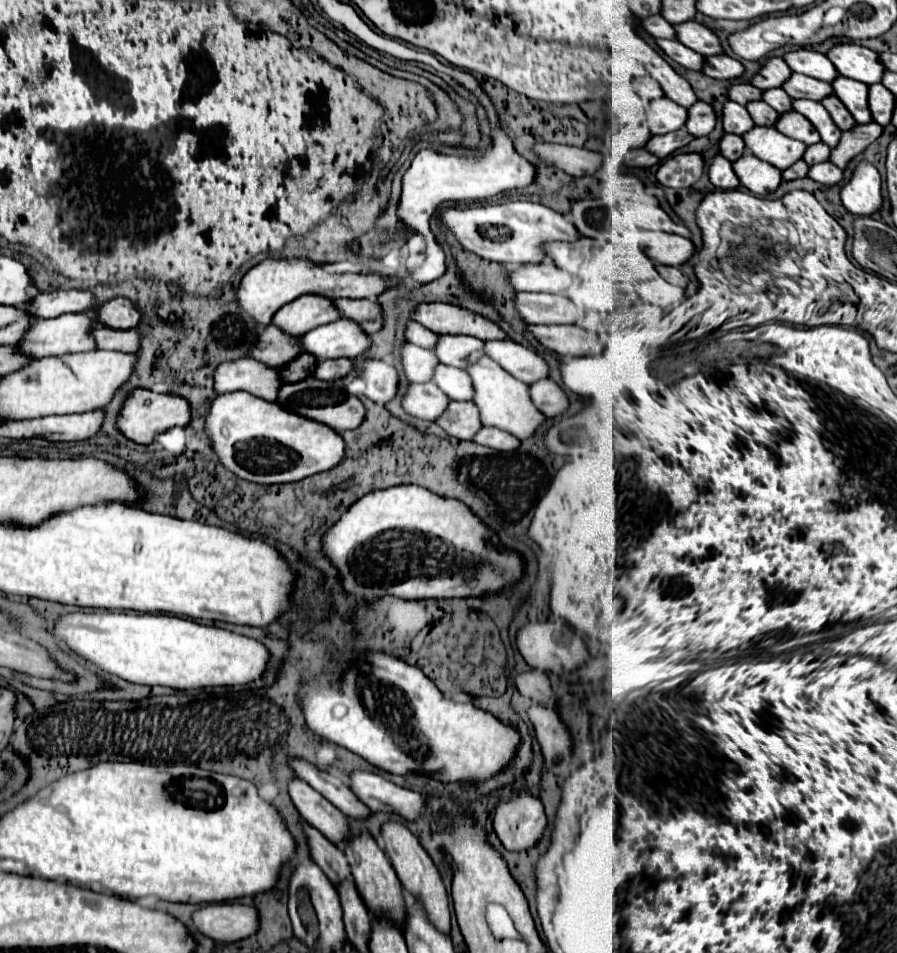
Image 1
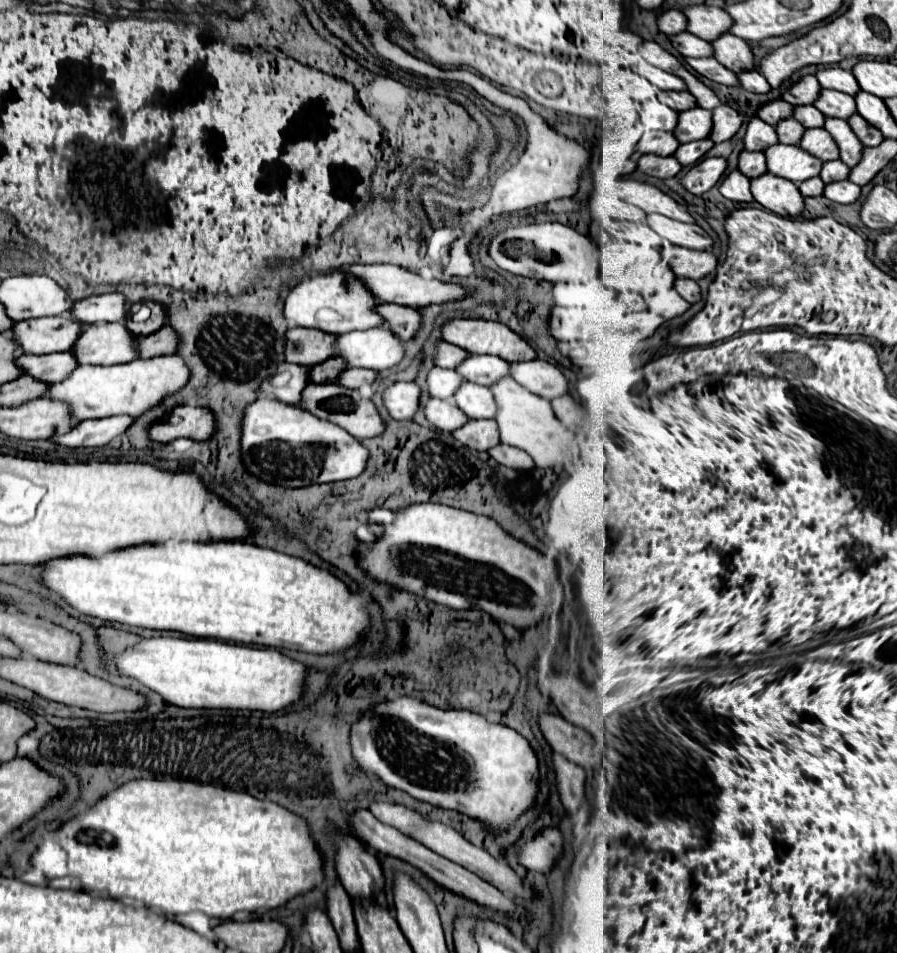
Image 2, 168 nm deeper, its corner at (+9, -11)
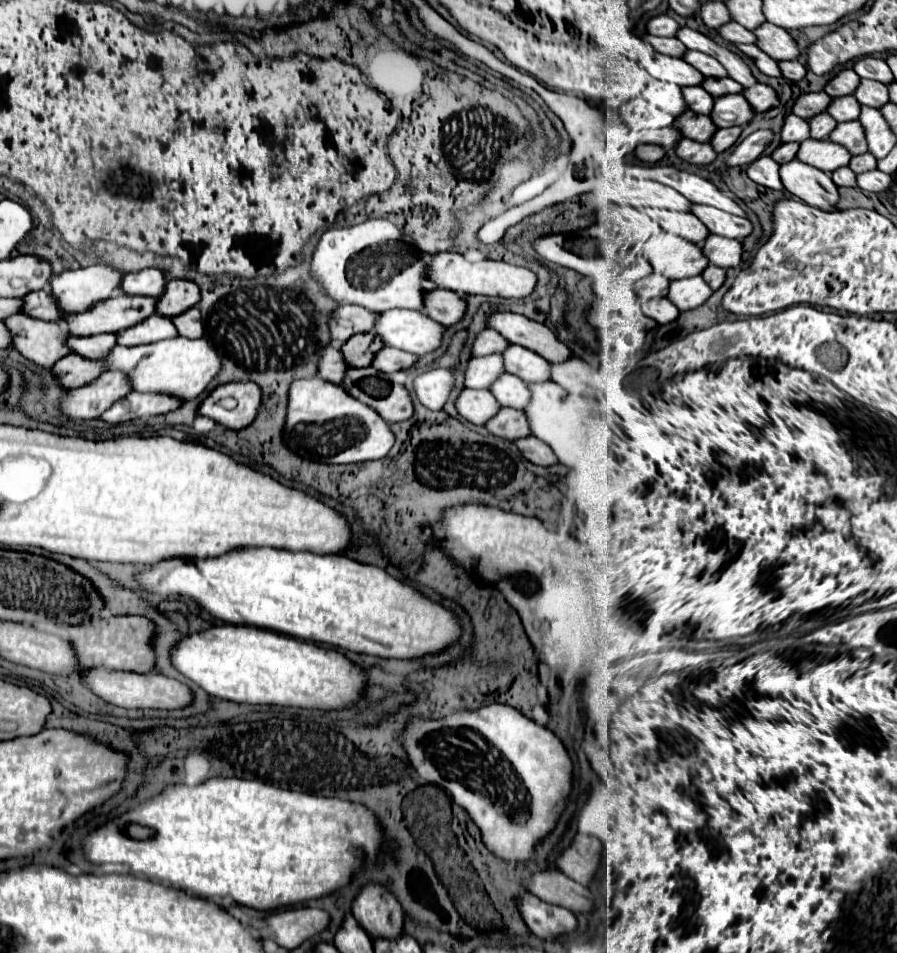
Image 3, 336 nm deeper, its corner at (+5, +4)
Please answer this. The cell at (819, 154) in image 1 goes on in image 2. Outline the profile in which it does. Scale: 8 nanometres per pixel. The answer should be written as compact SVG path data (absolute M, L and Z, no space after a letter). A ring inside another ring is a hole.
M831 160L831 162L823 162L823 168L821 168L819 178L825 184L829 184L829 182L835 182L835 180L847 178L847 174L849 174L849 168L841 160Z

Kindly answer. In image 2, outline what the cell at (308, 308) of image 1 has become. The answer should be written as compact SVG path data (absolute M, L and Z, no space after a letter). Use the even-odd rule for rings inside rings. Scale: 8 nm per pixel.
M319 274L313 278L301 280L289 296L285 298L283 316L287 324L295 324L299 328L315 328L327 334L345 334L353 330L367 330L373 326L381 326L381 316L373 312L373 306L379 302L361 286L359 280L345 274Z

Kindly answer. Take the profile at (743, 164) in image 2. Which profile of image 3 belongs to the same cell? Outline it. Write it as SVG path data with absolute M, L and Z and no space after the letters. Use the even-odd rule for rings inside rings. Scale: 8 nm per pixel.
M783 143L771 157L777 159L779 163L793 161L793 159L797 159L797 149L799 149L799 143Z

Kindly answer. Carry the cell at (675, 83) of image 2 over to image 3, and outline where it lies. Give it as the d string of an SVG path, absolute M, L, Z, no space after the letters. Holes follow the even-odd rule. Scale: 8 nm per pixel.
M689 51L683 57L687 63L691 63L695 69L699 69L705 77L727 77L725 67L711 55L701 53L701 51Z

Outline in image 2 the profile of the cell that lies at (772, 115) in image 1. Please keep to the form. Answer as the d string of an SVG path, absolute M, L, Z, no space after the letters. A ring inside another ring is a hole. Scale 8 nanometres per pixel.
M787 118L787 120L779 120L775 126L775 132L777 132L777 138L779 142L783 144L797 144L801 134L803 134L803 126L799 122L795 122L793 118Z

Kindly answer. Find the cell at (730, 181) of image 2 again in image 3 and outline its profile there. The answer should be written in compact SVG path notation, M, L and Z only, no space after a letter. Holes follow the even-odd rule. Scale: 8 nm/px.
M763 155L759 157L757 161L753 161L747 169L747 175L763 185L763 187L769 187L769 189L777 189L777 191L785 191L785 187L781 185L781 175L779 175L779 163L773 161L769 155Z

